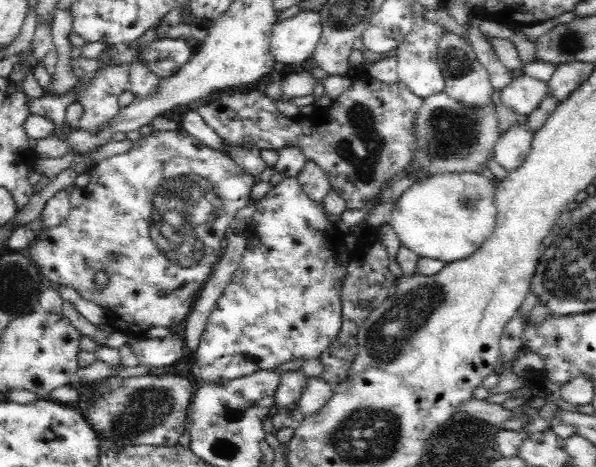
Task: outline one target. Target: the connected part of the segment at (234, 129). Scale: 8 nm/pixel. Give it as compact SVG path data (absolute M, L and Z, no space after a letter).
M365 70L349 77L351 84L325 111L325 120L319 121L320 129L311 132L309 127L301 127L297 119L287 119L277 111L274 101L264 92L257 89L233 89L222 92L217 99L201 105L197 111L209 128L224 141L224 144L259 150L270 149L277 152L283 147L297 145L302 149L305 158L311 159L326 172L330 188L345 200L346 209L361 209L365 201L379 193L385 181L401 172L409 163L416 131L414 120L417 111L424 105L423 99L416 97L401 81L383 83L373 79Z

